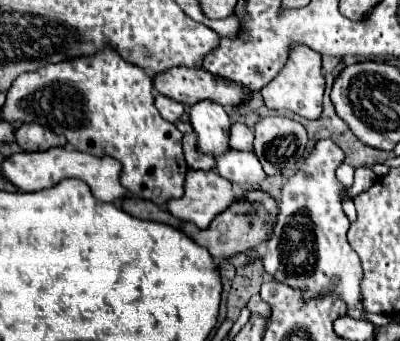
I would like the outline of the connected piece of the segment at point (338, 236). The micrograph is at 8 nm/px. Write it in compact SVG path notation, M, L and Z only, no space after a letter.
M319 139L315 149L305 157L299 171L287 179L281 189L279 221L275 225L273 237L267 241L263 265L275 281L291 287L305 287L307 297L319 293L339 295L347 303L347 315L361 319L365 313L359 301L361 263L345 237L349 219L341 209L341 201L343 195L353 199L355 195L369 189L375 183L375 173L361 167L355 171L353 185L345 189L335 177L335 169L343 163L343 159L343 151L331 139Z

